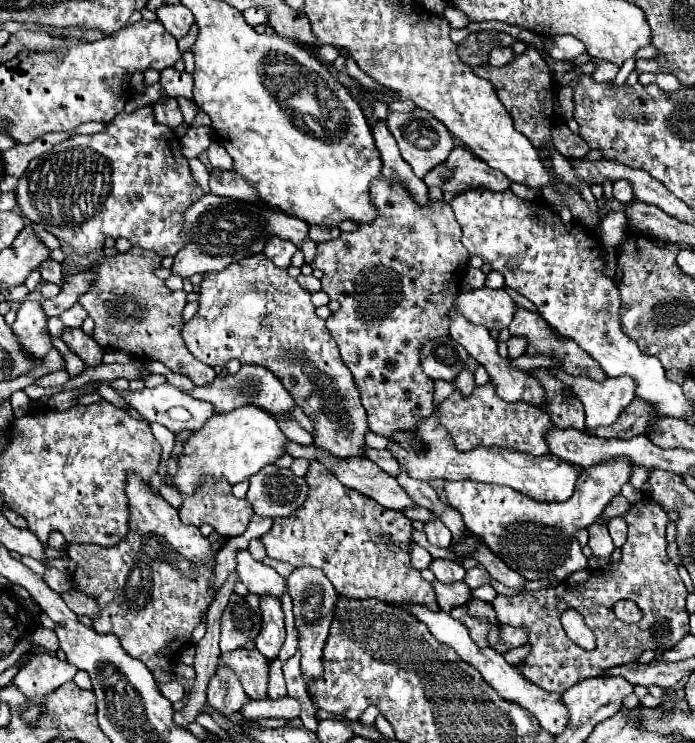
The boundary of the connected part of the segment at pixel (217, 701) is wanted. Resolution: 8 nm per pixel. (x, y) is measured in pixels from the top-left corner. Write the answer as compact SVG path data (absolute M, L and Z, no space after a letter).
M217 665L215 677L207 685L207 703L221 715L233 715L241 711L251 699L245 697L237 675L227 665Z

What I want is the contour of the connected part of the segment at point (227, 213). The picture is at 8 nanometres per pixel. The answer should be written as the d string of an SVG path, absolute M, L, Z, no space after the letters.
M207 193L197 203L193 203L185 215L185 247L175 255L175 273L189 277L195 273L223 271L233 261L263 251L269 235L291 239L297 247L301 247L303 239L309 235L309 227L305 221L277 213L273 209L261 209L257 205Z

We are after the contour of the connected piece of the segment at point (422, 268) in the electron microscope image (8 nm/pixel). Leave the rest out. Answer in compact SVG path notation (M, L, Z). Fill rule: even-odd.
M385 177L373 181L371 197L379 211L377 221L359 225L353 233L341 233L337 239L317 243L317 255L311 261L311 267L323 271L323 291L341 303L339 311L327 319L327 329L339 345L343 363L355 377L369 417L369 429L385 437L395 429L411 429L433 413L433 379L425 377L419 355L425 341L449 335L449 309L469 265L469 251L461 243L461 229L451 205L429 201L429 209L419 209L409 197L409 189L387 183Z

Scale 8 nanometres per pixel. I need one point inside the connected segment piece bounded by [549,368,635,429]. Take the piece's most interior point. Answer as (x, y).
(603, 400)

